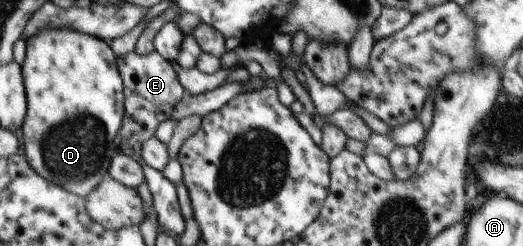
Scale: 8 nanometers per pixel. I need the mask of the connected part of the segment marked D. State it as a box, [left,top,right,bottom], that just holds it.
[22,29,126,198]

